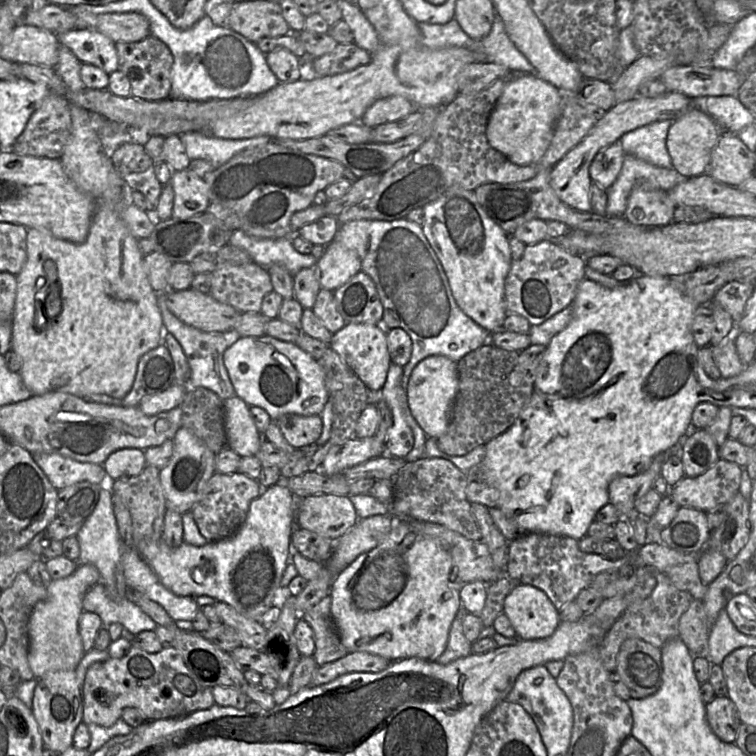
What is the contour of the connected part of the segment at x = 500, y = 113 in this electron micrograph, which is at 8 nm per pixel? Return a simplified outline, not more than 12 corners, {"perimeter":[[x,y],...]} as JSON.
{"perimeter":[[537,75],[510,80],[486,127],[518,166],[538,162],[562,91]]}

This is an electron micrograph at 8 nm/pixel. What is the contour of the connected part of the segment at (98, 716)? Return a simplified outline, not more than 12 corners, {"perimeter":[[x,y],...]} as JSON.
{"perimeter":[[174,647],[93,663],[83,722],[151,721],[215,704]]}

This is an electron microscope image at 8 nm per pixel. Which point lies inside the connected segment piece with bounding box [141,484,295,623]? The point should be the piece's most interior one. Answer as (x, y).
(244, 570)

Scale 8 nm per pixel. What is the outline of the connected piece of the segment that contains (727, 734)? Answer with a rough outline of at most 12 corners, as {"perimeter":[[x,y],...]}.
{"perimeter":[[715,696],[705,710],[714,734],[735,743],[742,722],[728,696]]}

